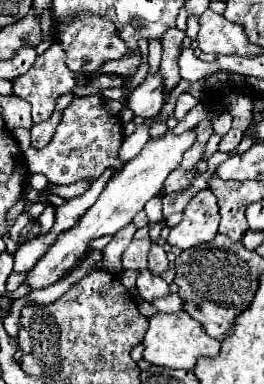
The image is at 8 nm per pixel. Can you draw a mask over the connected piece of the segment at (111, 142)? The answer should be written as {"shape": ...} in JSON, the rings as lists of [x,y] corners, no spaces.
{"shape":[[[102,95],[74,97],[64,111],[62,121],[44,149],[28,149],[24,153],[26,165],[32,173],[42,173],[50,183],[76,183],[82,179],[96,181],[106,169],[122,169],[118,149],[124,141],[124,127],[118,117],[104,109]]]}

